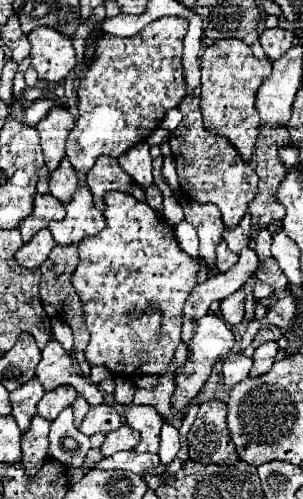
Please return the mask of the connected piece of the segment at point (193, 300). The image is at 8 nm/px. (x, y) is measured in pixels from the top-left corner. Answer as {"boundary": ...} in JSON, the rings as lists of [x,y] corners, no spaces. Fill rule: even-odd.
{"boundary":[[[244,248],[244,252],[238,254],[240,260],[228,270],[218,272],[210,276],[206,282],[196,284],[196,288],[190,292],[186,304],[184,304],[184,322],[181,340],[188,346],[196,328],[196,320],[208,314],[208,308],[214,300],[222,300],[246,284],[246,280],[258,270],[260,260],[254,250]]]}

